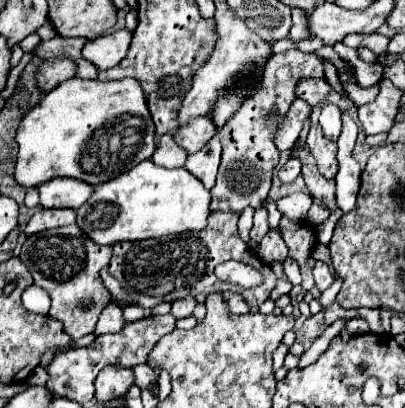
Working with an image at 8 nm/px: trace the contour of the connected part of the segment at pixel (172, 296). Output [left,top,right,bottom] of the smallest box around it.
[101,211,277,307]

